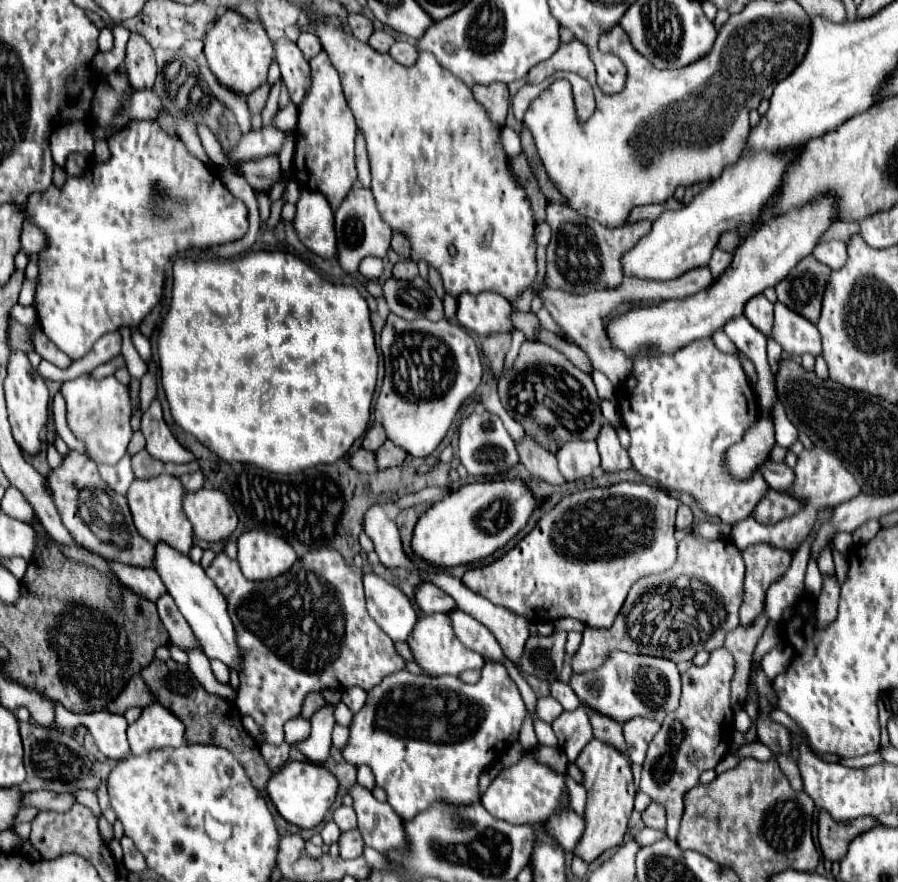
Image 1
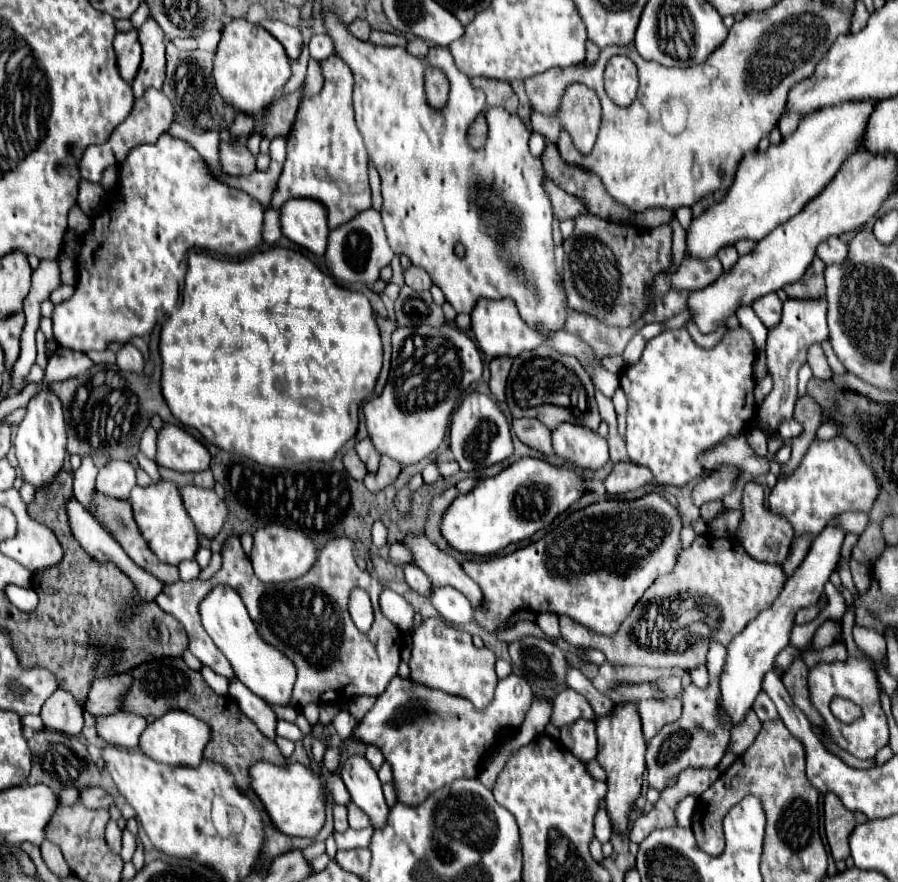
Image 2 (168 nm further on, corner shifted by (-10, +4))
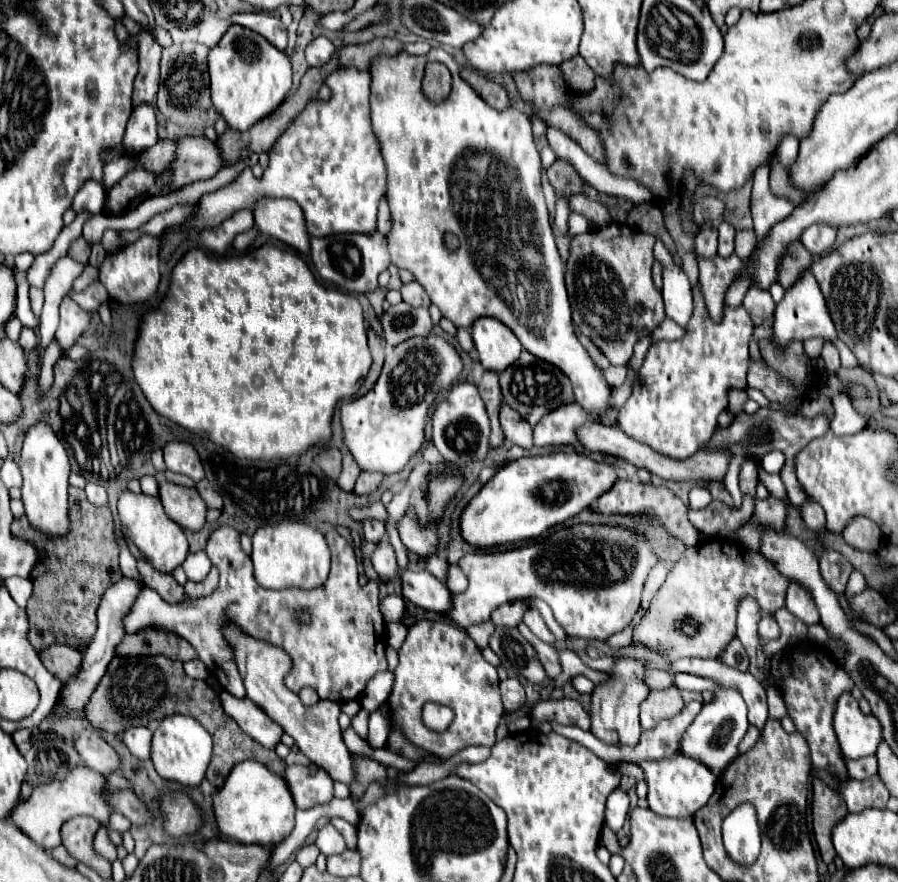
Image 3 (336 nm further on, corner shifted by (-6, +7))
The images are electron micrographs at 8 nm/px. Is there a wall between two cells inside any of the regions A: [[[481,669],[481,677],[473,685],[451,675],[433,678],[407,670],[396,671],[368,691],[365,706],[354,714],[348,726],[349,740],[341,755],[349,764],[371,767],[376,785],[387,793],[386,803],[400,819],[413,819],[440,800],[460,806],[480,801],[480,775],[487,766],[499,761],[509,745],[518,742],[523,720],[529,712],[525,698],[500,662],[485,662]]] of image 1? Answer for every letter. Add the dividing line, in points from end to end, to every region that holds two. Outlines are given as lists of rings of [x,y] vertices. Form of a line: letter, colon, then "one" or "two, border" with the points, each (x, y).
A: one

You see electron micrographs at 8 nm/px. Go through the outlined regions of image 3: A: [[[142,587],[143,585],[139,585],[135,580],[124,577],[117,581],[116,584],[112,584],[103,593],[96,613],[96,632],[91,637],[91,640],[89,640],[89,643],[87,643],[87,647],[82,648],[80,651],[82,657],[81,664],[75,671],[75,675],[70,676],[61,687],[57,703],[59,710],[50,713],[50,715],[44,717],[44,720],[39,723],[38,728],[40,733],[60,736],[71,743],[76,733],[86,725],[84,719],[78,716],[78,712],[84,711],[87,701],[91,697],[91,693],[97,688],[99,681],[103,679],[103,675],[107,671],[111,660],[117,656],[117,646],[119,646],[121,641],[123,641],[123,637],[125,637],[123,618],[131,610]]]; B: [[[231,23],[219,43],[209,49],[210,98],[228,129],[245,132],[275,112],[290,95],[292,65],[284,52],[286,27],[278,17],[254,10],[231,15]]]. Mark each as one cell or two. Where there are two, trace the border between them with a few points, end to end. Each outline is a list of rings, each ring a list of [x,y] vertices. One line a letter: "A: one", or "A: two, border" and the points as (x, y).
A: one
B: two, border (232, 24), (242, 25), (252, 31), (256, 31), (279, 50), (283, 51)

